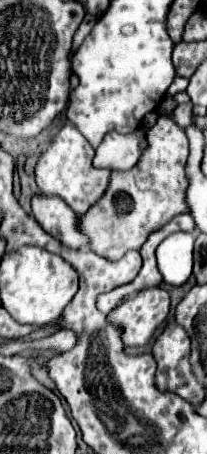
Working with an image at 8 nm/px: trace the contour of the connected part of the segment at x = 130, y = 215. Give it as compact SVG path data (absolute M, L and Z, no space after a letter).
M162 115L162 117L158 117L156 125L148 129L146 141L148 141L148 147L142 151L138 165L128 171L112 171L106 193L94 207L90 207L86 217L80 219L80 229L90 237L92 251L96 251L98 255L108 257L112 261L120 259L128 249L140 249L142 243L148 239L148 235L154 229L160 229L164 223L168 223L174 215L190 213L190 209L186 209L186 189L190 185L188 177L186 177L186 157L190 153L186 129L176 125L170 115Z

